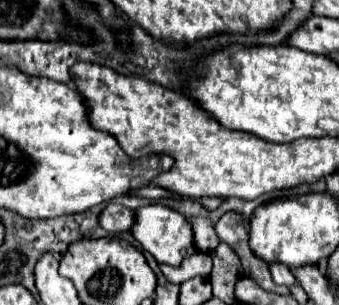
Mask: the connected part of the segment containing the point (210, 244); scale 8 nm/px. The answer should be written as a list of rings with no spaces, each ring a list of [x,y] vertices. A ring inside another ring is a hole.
[[[193,220],[193,236],[195,236],[197,250],[201,250],[205,254],[211,254],[219,244],[213,224],[207,224],[207,220]]]

